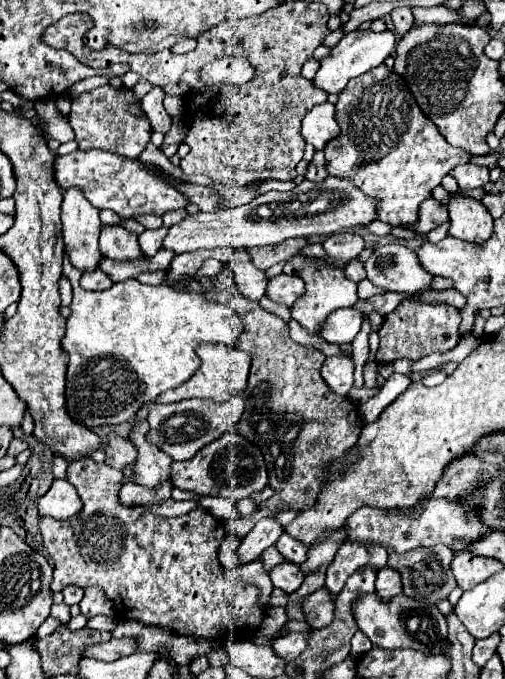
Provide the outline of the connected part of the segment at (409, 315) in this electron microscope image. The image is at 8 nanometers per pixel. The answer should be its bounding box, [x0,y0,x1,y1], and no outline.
[377,300,461,364]

